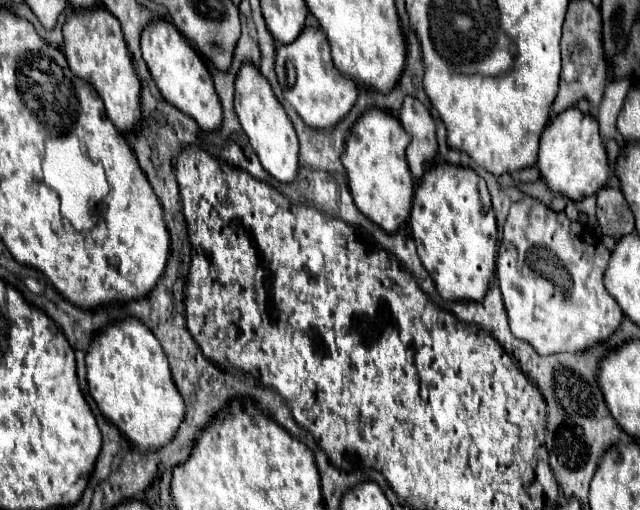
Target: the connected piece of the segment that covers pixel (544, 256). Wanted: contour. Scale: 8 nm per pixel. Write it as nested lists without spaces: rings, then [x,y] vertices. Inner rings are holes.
[[[524,196],[520,202],[512,204],[510,214],[504,222],[504,236],[502,236],[502,246],[498,252],[498,262],[496,262],[496,278],[498,278],[502,298],[504,298],[512,334],[528,342],[540,356],[560,354],[560,352],[582,354],[584,350],[596,346],[598,342],[608,340],[614,334],[614,330],[620,326],[622,316],[624,316],[620,306],[606,292],[604,282],[602,282],[604,270],[608,266],[608,258],[610,258],[610,250],[602,244],[602,240],[594,236],[584,224],[572,222],[564,212],[550,210],[548,206],[544,206],[542,202],[530,196]],[[530,262],[534,262],[536,270],[528,266]],[[552,282],[562,282],[562,290]]]

